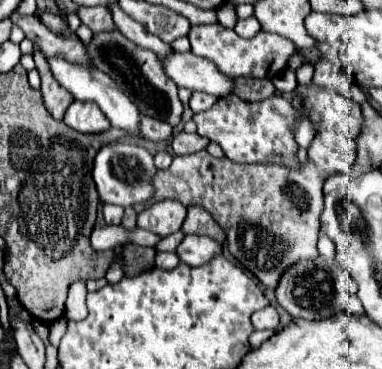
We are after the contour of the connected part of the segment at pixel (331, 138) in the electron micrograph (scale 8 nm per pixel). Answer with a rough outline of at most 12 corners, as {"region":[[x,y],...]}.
{"region":[[319,127],[309,161],[207,151],[157,171],[155,201],[205,207],[265,287],[315,259],[323,183],[357,143]]}

